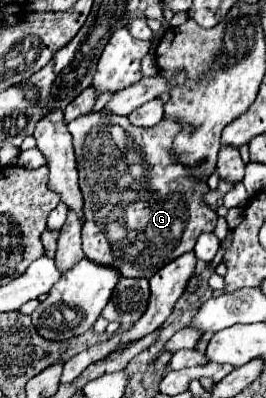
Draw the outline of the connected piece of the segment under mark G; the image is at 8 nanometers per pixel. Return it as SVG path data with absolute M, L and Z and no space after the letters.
M88 112L68 124L74 138L74 152L80 172L80 188L84 196L84 228L82 242L84 254L100 264L116 264L122 276L152 278L164 264L172 262L182 252L194 250L194 244L202 232L216 228L218 214L204 202L204 194L210 190L206 180L196 178L192 168L178 162L174 154L174 138L184 130L184 124L174 118L164 118L152 128L134 126L128 116L114 116L100 112Z

